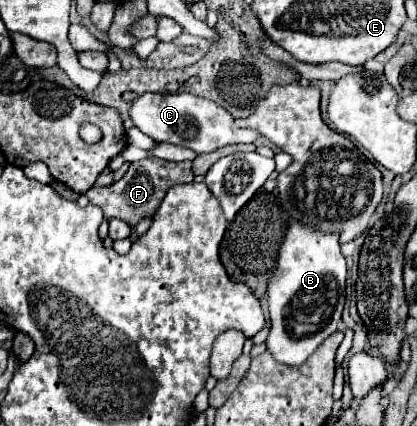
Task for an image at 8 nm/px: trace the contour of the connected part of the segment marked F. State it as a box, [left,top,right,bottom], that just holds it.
[84,157,194,227]

